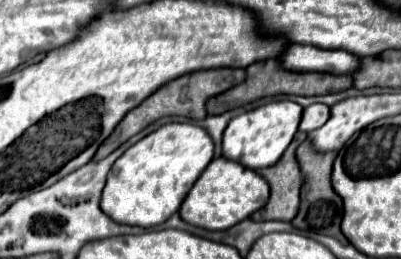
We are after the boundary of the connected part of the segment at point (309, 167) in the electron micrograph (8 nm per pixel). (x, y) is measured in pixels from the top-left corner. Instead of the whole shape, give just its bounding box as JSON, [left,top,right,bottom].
[292,141,348,243]

